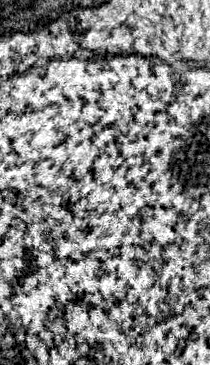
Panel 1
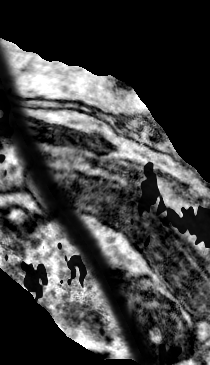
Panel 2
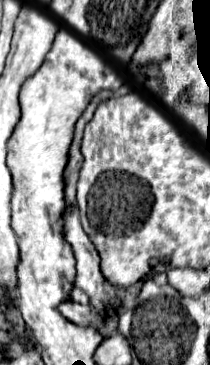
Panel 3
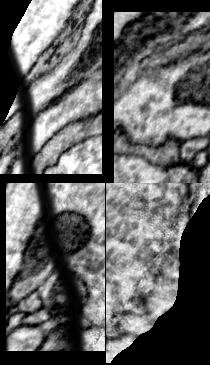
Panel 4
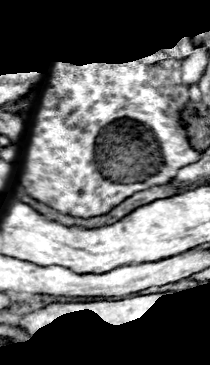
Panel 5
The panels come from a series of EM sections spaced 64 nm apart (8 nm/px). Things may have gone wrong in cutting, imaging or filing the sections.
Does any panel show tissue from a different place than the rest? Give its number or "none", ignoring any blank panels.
1

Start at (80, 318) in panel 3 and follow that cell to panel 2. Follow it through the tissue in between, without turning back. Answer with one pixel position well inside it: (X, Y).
(205, 329)

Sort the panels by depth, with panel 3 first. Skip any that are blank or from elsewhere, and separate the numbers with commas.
3, 5, 4, 2

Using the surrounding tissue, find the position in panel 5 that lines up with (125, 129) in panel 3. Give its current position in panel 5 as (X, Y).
(49, 161)

